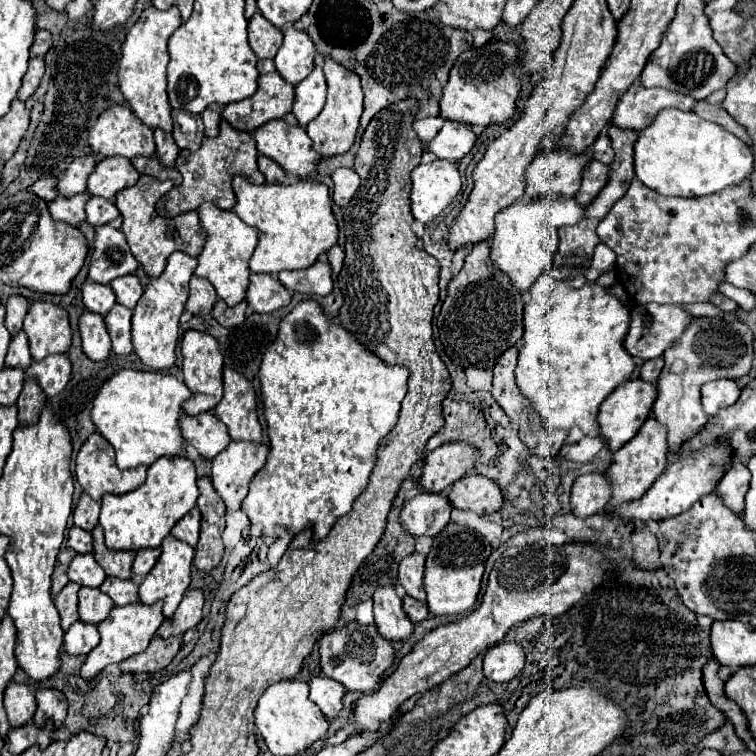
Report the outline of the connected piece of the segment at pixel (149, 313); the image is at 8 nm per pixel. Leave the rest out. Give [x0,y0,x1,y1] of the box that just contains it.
[131,252,197,370]

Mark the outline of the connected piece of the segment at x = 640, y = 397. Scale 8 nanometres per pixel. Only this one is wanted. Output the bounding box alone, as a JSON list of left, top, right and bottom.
[597,380,657,452]

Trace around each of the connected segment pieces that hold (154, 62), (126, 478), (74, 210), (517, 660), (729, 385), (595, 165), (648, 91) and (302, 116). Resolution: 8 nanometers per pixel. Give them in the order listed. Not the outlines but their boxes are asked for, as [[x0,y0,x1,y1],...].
[[119,4,183,132],[75,432,147,502],[49,192,91,224],[483,642,525,682],[701,380,741,416],[575,160,609,206],[613,84,697,130],[293,66,327,126]]

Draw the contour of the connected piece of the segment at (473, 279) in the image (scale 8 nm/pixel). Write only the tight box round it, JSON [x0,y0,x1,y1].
[437,242,523,368]

